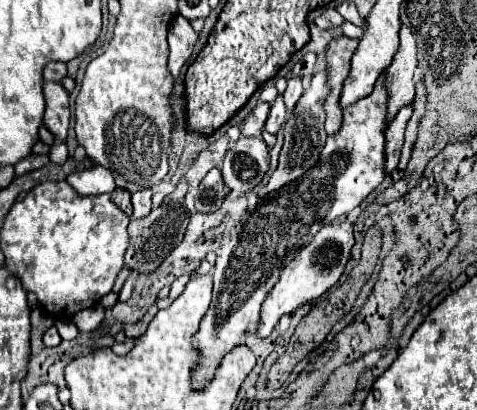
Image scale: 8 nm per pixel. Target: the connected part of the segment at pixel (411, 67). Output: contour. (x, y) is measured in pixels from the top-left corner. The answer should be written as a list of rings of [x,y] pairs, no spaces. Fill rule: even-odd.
[[[401,24],[399,30],[401,46],[397,54],[393,56],[391,66],[387,68],[387,90],[389,90],[389,116],[387,122],[393,120],[393,116],[409,104],[415,98],[415,70],[417,70],[417,44],[411,34],[411,30]]]

